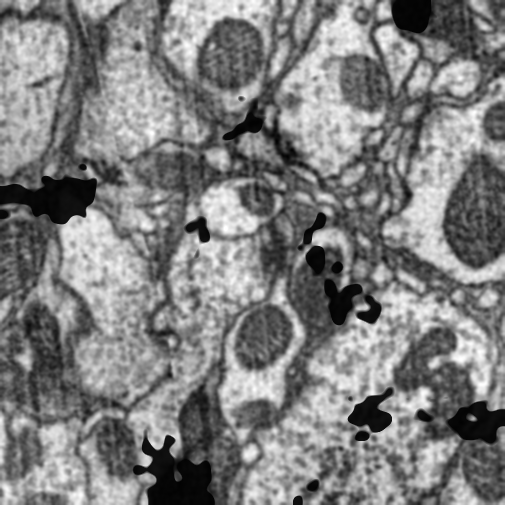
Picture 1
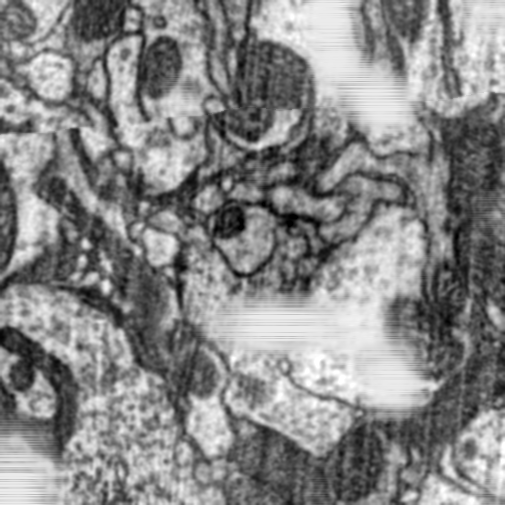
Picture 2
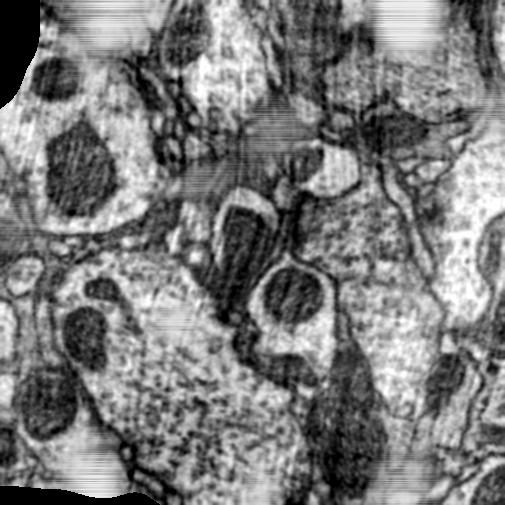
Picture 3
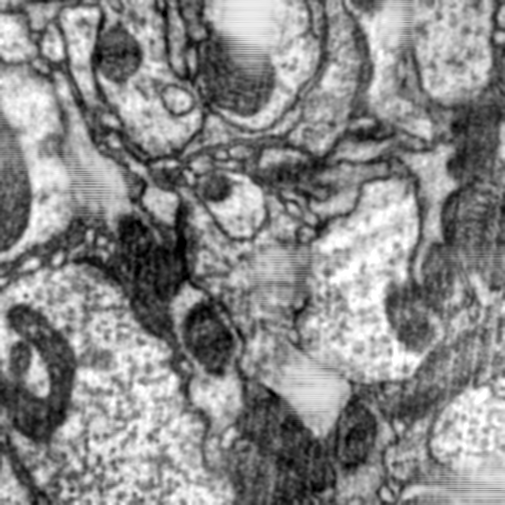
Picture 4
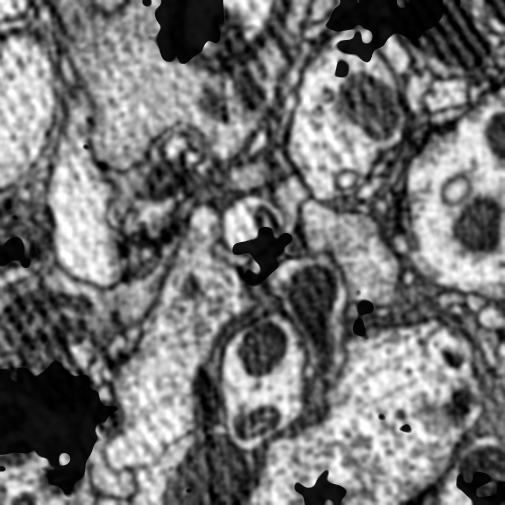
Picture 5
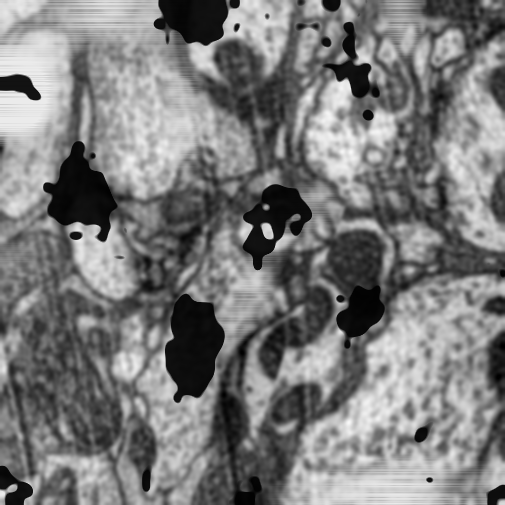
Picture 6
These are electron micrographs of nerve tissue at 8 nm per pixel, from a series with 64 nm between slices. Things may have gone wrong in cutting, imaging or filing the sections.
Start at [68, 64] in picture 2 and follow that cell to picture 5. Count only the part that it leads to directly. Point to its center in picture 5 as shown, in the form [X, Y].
[447, 93]

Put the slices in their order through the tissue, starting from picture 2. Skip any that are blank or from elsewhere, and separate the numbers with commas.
2, 4, 1, 3, 6, 5

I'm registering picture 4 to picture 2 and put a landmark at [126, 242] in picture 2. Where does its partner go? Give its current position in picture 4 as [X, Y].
[128, 203]

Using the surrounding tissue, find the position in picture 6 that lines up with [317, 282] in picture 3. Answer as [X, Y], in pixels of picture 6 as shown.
[268, 336]

